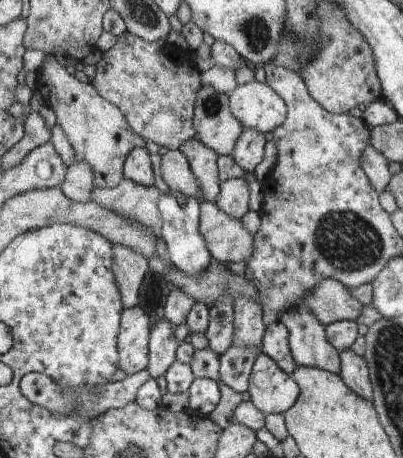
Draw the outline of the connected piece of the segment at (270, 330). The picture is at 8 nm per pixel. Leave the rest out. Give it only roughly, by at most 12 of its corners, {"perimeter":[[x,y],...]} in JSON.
{"perimeter":[[283,322],[266,326],[261,347],[292,375],[297,365]]}

